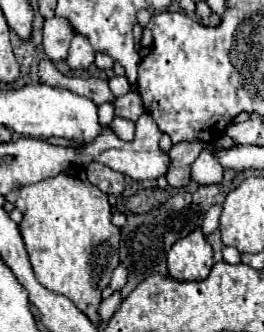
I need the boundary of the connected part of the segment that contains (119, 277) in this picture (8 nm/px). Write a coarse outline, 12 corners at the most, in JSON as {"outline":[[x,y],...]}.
{"outline":[[128,268],[120,270],[112,274],[110,286],[102,292],[108,298],[114,290],[120,290],[128,278]]}

